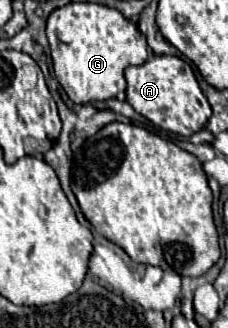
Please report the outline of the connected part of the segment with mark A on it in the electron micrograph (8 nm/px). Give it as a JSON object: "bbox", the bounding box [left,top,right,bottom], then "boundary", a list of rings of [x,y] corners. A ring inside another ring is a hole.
{"bbox":[125,56,211,136],"boundary":[[[153,56],[141,66],[129,66],[125,70],[125,80],[127,102],[135,112],[167,132],[191,136],[201,130],[211,116],[211,106],[197,84],[191,64],[177,56]]]}

